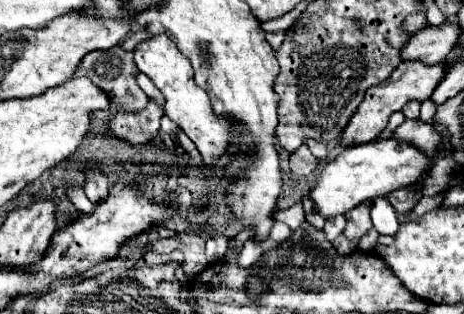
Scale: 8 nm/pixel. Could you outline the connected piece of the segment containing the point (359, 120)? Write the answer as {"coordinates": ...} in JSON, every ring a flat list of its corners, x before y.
{"coordinates":[[403,60,395,72,391,74,391,78,387,78,387,82,381,82,379,86,373,86,371,90,367,90,359,110,355,112,355,118,351,118,351,122,347,124,347,130,343,132,343,146,357,146,357,144,365,144,371,142,379,136,379,132,387,126,387,120,393,112,399,112,407,102,417,100,417,102,425,102,427,98,431,98,433,90,437,88,437,84,445,78,445,62,439,64,423,64,421,60]]}

